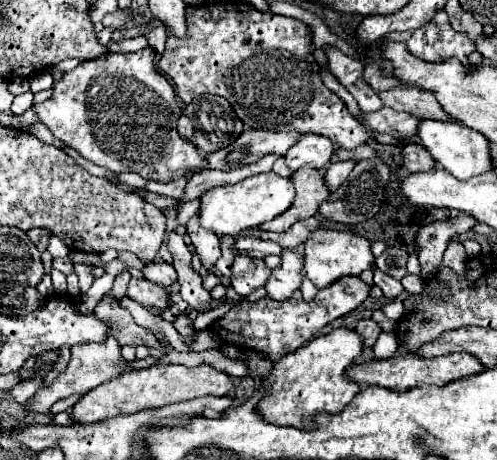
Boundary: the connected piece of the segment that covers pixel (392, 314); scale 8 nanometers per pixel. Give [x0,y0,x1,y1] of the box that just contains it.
[383,299,405,321]

